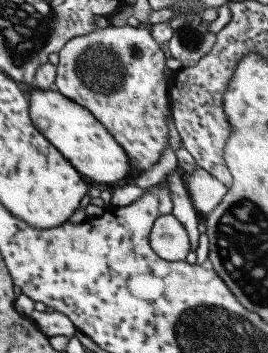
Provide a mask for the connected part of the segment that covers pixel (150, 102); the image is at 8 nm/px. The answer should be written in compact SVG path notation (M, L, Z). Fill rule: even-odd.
M143 24L136 27L108 25L96 28L86 35L71 37L58 53L55 65L54 89L67 99L85 107L124 150L128 164L142 172L150 169L162 155L167 145L169 109L169 87L164 78L164 54L152 39L151 31Z

